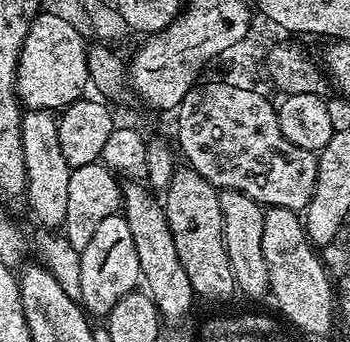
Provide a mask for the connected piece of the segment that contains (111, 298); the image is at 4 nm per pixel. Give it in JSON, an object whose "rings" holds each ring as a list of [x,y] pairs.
{"rings":[[[119,213],[107,217],[88,241],[88,249],[80,253],[80,293],[81,304],[91,316],[109,315],[116,301],[139,286],[142,278],[140,257],[136,257],[136,245],[128,230],[125,215]]]}

